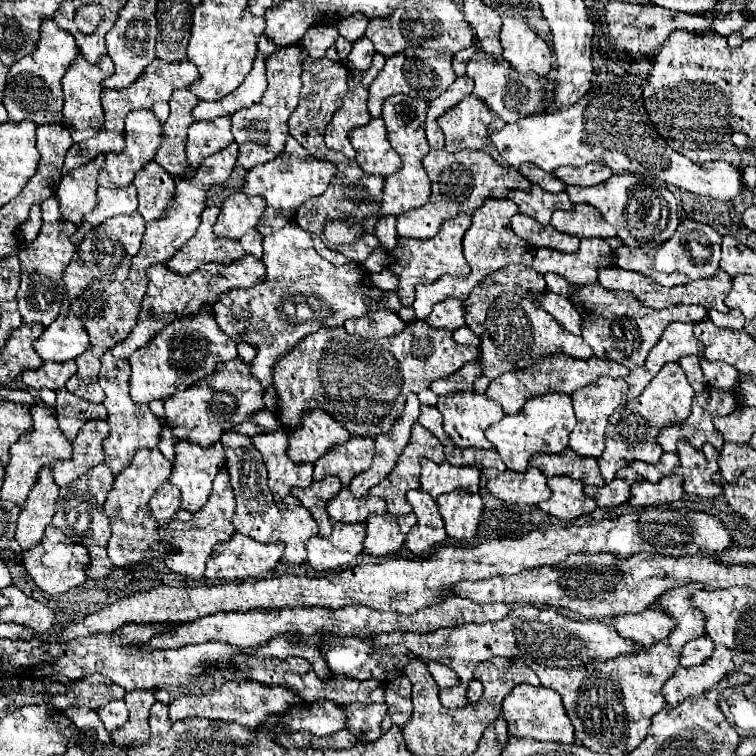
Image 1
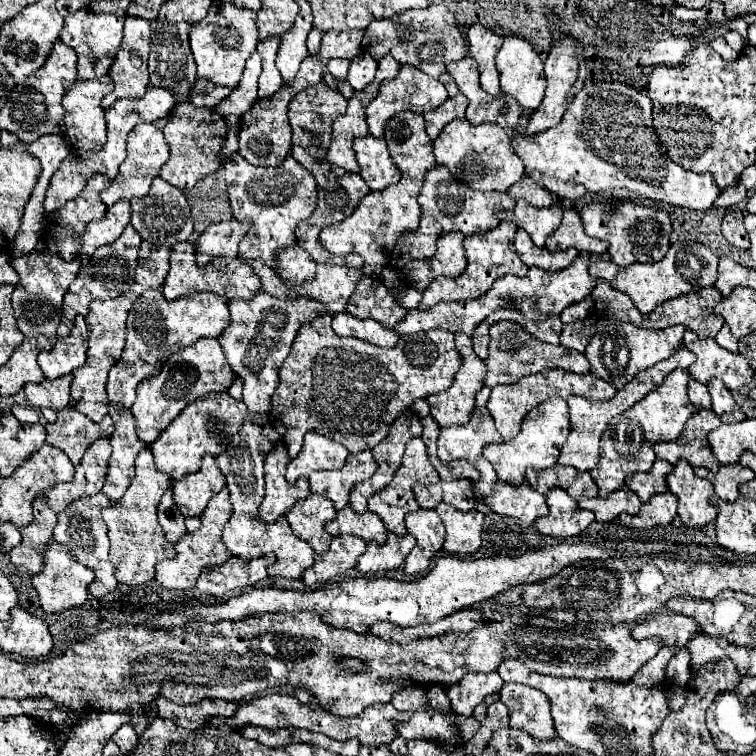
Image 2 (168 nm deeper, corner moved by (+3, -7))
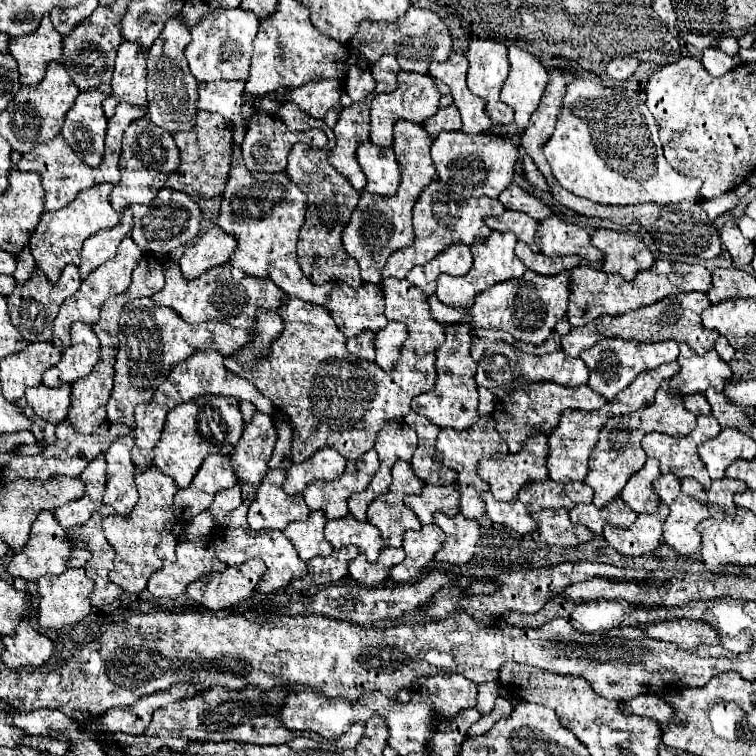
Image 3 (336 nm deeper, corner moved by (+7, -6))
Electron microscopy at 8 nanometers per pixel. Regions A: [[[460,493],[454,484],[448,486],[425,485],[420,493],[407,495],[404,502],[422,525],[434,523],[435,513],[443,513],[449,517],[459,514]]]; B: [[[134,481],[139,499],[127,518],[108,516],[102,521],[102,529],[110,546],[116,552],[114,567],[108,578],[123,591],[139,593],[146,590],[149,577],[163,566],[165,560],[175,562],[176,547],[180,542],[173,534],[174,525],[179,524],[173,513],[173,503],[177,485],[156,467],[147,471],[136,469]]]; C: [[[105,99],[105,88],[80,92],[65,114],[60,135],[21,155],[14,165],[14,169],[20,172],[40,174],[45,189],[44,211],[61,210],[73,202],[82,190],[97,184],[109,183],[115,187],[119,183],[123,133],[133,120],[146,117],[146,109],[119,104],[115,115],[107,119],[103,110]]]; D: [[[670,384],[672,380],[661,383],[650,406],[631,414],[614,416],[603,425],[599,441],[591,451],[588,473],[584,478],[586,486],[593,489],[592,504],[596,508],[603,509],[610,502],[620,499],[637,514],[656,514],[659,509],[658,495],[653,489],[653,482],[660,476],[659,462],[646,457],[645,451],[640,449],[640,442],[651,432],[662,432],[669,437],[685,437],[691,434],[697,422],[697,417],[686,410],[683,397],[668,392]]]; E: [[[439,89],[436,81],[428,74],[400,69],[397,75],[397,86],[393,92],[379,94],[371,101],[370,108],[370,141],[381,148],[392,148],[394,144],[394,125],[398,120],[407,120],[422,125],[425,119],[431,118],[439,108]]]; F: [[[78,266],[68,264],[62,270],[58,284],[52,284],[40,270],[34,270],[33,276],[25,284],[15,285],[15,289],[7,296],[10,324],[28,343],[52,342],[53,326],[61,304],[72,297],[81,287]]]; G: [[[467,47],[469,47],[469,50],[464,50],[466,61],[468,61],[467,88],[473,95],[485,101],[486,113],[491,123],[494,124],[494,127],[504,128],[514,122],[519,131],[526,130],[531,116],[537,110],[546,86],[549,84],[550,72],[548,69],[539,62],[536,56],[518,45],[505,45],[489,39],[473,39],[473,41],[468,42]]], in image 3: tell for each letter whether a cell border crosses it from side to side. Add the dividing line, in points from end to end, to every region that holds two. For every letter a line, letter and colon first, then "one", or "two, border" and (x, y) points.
A: one
B: one
C: two, border (108, 119), (103, 154), (95, 166), (89, 166), (82, 161), (59, 135)
D: two, border (646, 457), (640, 468), (624, 484), (617, 496), (618, 498)
E: one
F: one
G: two, border (508, 45), (509, 68), (498, 97), (512, 110), (514, 121)

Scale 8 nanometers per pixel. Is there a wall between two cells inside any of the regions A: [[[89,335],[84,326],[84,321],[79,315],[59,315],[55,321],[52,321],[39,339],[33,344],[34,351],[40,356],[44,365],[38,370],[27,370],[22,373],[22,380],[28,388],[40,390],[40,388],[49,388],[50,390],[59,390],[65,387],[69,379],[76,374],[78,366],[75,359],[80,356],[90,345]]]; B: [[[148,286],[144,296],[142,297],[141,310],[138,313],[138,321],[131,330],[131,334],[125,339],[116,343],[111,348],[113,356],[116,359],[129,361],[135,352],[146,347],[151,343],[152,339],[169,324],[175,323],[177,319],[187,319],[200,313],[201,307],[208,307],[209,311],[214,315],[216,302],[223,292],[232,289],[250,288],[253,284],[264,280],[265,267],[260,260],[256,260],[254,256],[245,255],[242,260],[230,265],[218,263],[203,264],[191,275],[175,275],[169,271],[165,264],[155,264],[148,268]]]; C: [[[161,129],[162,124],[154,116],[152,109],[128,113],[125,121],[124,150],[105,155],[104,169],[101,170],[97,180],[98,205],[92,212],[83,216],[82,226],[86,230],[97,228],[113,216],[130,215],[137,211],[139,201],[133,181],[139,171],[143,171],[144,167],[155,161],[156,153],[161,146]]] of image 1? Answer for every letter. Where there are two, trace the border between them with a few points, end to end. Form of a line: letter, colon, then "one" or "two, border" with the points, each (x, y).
A: two, border (74, 360), (59, 362), (44, 362)
B: one
C: two, border (133, 183), (112, 188), (99, 187)

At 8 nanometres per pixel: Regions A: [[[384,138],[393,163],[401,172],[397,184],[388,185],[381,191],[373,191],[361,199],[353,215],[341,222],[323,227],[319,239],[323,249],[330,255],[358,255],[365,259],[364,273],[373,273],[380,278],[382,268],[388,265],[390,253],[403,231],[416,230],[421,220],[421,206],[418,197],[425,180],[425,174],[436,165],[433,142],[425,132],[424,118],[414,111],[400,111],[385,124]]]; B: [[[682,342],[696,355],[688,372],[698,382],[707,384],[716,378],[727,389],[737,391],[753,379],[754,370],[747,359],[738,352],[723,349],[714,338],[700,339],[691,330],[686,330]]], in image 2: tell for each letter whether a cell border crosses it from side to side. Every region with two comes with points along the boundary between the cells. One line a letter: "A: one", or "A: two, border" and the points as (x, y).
A: one
B: one

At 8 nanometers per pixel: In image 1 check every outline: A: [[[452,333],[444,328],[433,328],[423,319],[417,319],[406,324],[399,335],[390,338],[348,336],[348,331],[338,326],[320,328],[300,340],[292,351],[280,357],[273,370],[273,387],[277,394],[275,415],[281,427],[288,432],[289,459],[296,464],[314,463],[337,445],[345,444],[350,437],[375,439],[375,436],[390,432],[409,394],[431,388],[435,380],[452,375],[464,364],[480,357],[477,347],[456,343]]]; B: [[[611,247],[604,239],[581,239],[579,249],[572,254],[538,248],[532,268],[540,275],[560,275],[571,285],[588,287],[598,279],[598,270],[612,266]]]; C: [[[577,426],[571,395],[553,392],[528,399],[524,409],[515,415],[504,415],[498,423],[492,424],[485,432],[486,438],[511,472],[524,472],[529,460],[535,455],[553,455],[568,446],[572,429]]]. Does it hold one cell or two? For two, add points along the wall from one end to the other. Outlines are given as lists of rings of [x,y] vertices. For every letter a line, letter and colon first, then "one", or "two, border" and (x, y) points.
A: two, border (287, 429), (289, 427), (297, 427), (306, 412), (320, 408), (335, 419), (350, 436)
B: one
C: one

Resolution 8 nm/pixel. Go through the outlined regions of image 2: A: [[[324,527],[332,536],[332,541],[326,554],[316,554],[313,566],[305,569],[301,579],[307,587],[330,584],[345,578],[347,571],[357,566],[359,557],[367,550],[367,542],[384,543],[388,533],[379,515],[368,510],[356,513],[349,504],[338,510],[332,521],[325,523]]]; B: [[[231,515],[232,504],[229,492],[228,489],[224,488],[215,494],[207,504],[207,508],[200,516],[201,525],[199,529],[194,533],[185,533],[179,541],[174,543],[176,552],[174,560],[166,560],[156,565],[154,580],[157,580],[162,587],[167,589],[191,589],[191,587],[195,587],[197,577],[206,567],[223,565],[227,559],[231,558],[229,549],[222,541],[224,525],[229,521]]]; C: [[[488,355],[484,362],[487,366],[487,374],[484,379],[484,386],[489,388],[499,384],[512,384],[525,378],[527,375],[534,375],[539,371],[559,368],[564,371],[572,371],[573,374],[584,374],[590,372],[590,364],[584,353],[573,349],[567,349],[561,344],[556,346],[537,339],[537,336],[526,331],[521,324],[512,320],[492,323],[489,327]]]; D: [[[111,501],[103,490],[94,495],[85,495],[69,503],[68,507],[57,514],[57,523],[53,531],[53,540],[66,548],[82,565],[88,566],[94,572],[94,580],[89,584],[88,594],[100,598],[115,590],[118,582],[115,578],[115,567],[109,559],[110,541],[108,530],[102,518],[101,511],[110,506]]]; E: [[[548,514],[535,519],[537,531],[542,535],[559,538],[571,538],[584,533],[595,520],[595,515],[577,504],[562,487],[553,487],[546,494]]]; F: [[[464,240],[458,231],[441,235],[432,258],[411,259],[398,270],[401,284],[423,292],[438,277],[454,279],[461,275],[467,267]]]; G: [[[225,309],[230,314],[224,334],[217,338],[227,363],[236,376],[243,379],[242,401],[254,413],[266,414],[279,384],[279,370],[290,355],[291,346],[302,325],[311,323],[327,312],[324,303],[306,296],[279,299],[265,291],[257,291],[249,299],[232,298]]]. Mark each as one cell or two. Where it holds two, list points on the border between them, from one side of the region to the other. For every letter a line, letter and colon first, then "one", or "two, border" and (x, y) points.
A: two, border (332, 536), (353, 534), (361, 537), (366, 542)
B: one
C: one
D: one
E: one
F: one
G: one

